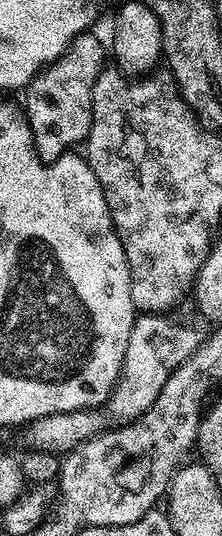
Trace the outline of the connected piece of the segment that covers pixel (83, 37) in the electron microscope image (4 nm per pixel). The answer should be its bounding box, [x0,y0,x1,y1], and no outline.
[22,31,106,163]

